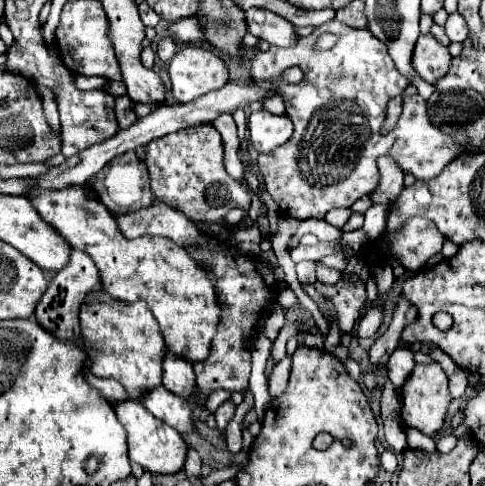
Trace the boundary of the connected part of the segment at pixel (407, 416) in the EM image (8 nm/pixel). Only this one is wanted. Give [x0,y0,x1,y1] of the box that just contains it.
[400,363,450,437]

